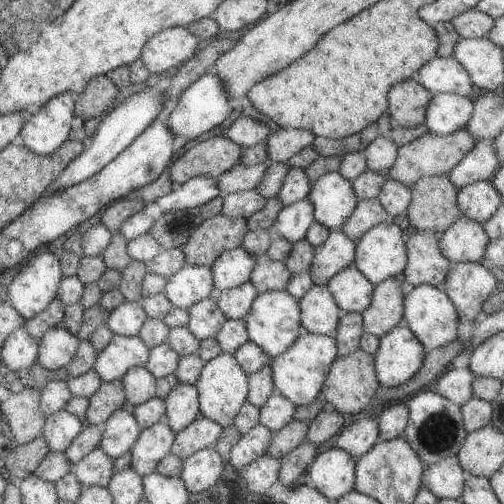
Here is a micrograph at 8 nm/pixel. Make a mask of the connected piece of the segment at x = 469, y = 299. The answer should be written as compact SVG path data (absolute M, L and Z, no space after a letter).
M452 263L442 291L453 303L459 321L476 321L485 299L495 290L497 279L479 263Z

